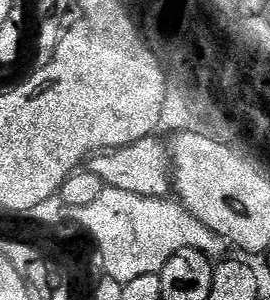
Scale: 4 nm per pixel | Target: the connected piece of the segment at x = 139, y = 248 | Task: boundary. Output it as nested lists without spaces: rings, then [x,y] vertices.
[[[106,186],[87,207],[89,210],[81,210],[81,222],[97,234],[97,241],[101,242],[101,250],[104,251],[105,265],[120,283],[136,280],[138,276],[160,274],[163,264],[167,264],[175,252],[183,252],[183,248],[195,248],[214,260],[226,253],[225,239],[217,237],[211,228],[207,228],[207,224],[199,221],[180,201],[169,196],[135,196],[135,192],[123,192],[119,188]]]

